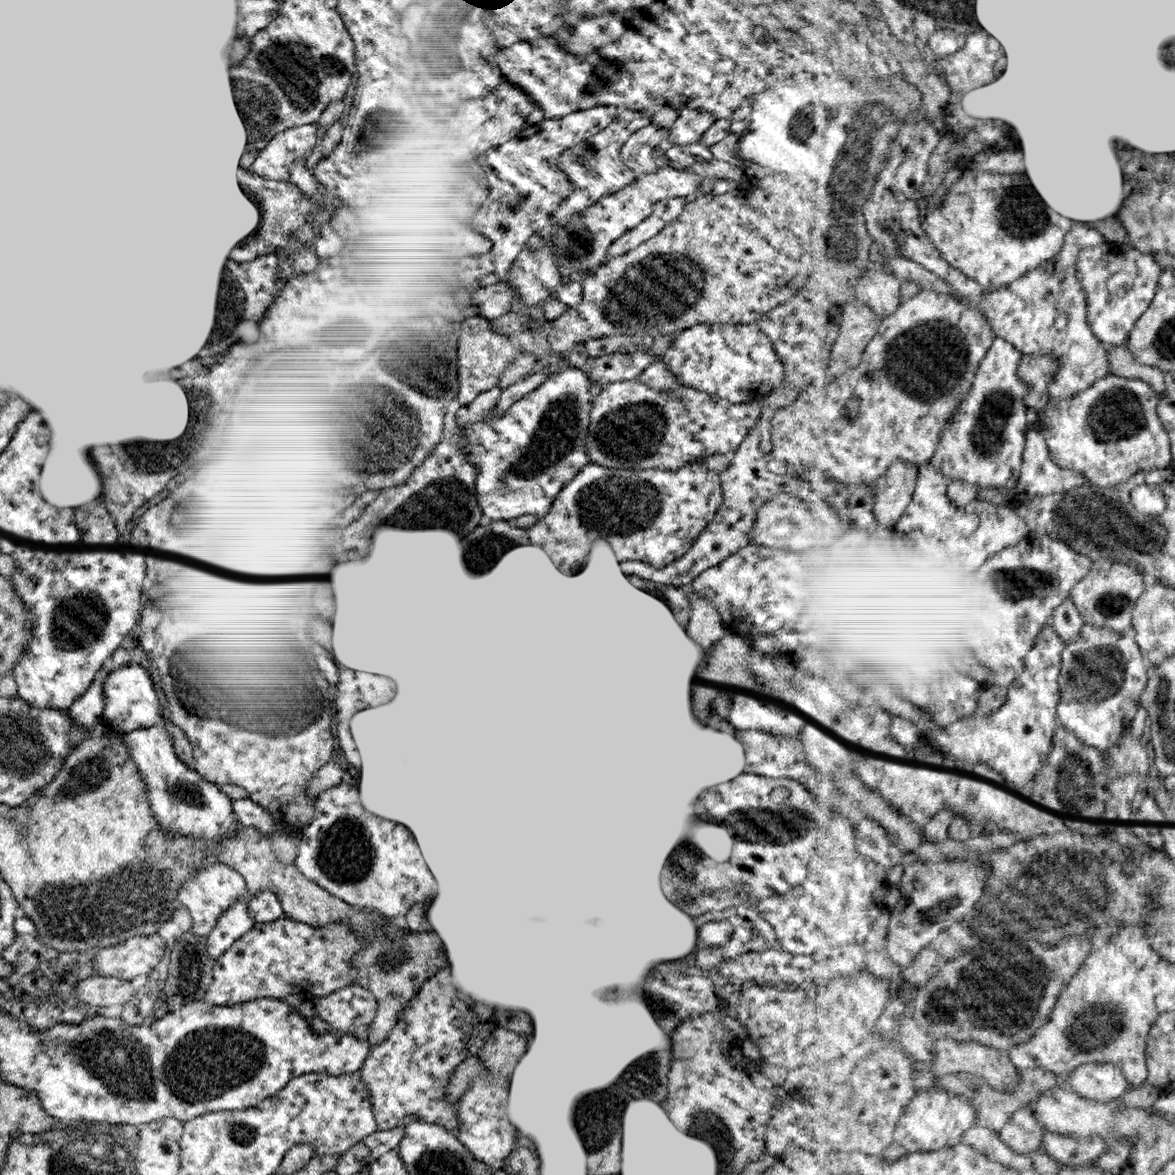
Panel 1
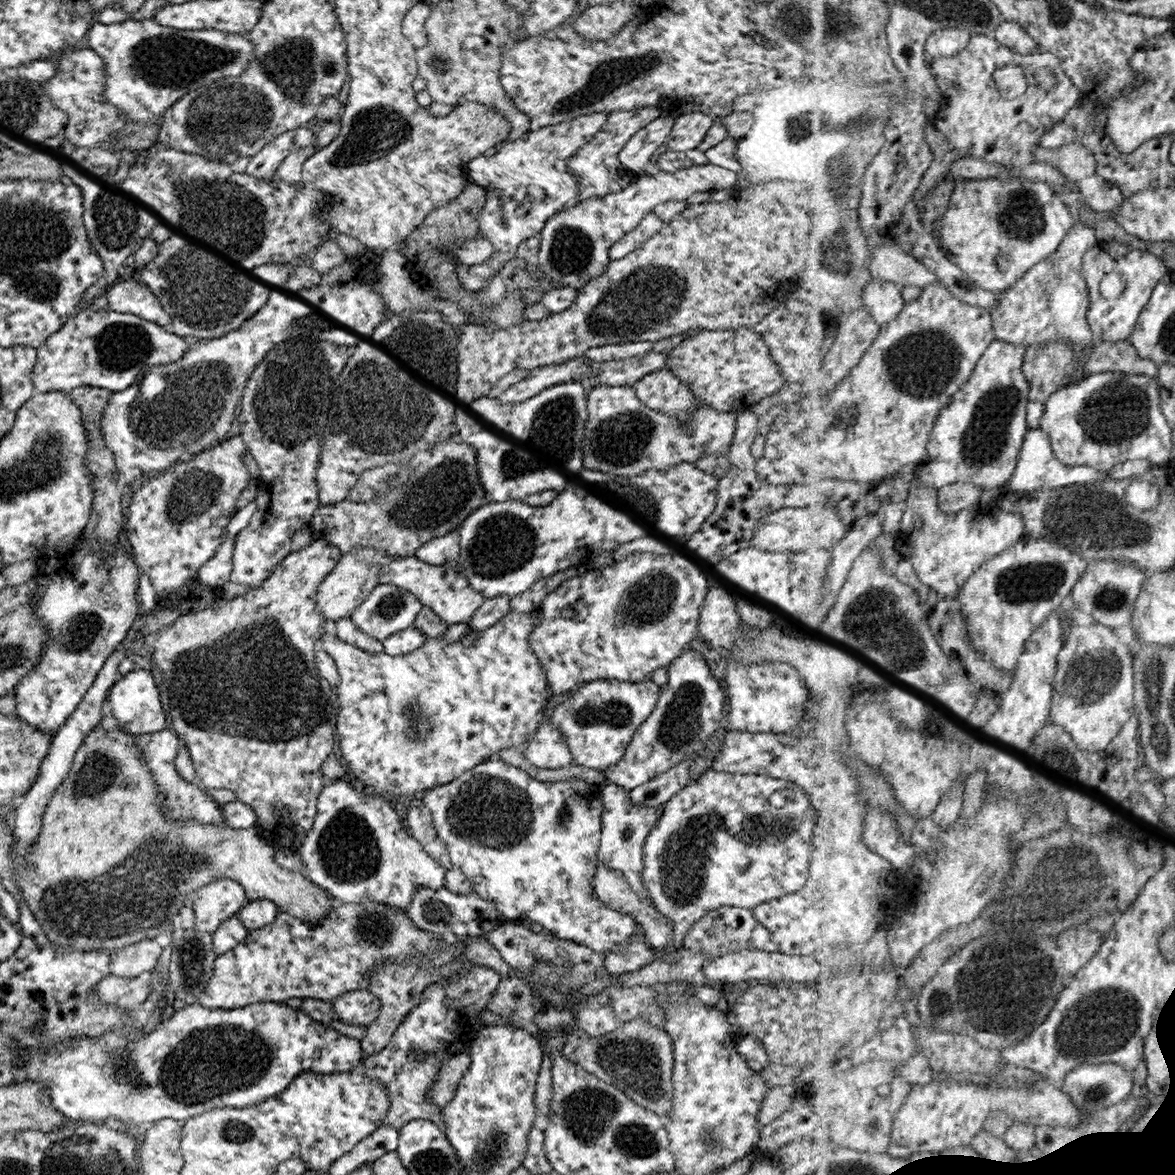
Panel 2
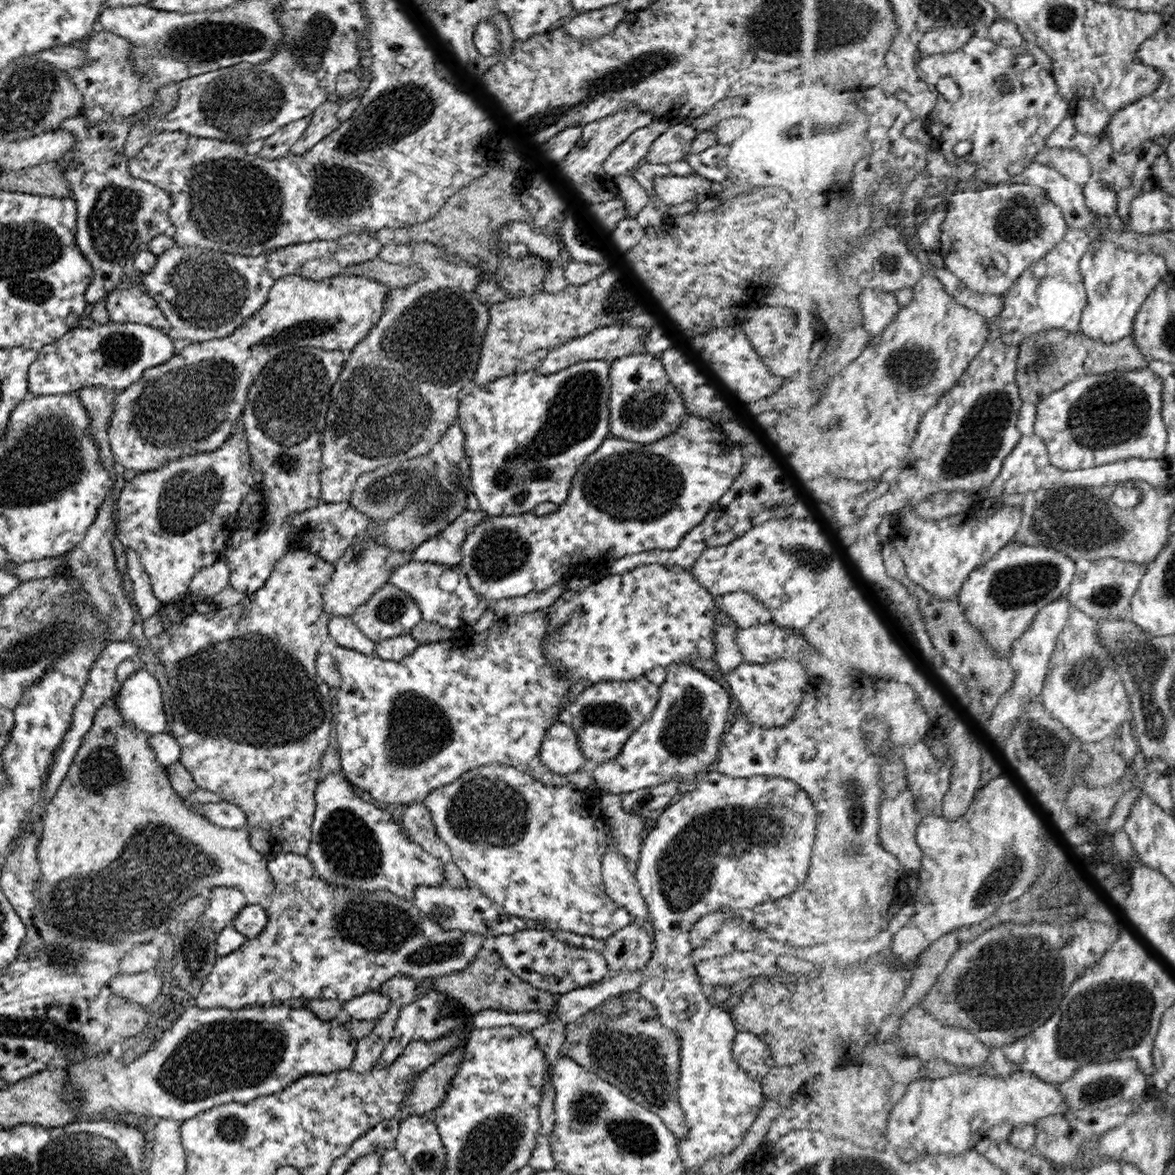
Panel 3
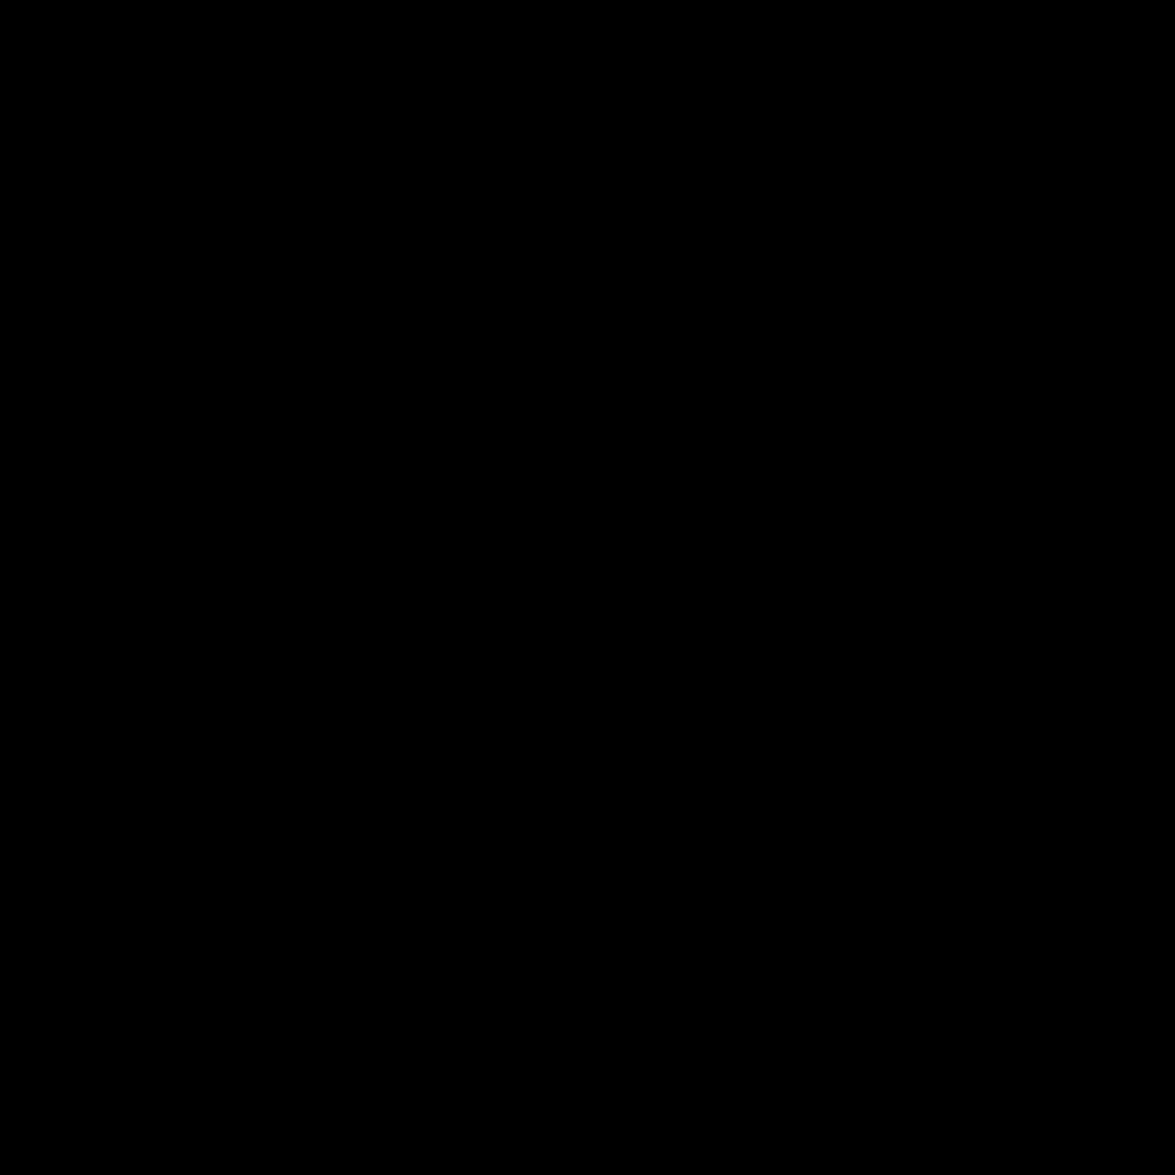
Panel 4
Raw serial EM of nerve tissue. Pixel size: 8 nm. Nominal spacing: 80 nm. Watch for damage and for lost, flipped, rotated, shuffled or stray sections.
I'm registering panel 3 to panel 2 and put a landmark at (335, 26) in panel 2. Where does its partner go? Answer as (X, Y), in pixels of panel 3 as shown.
(357, 7)

